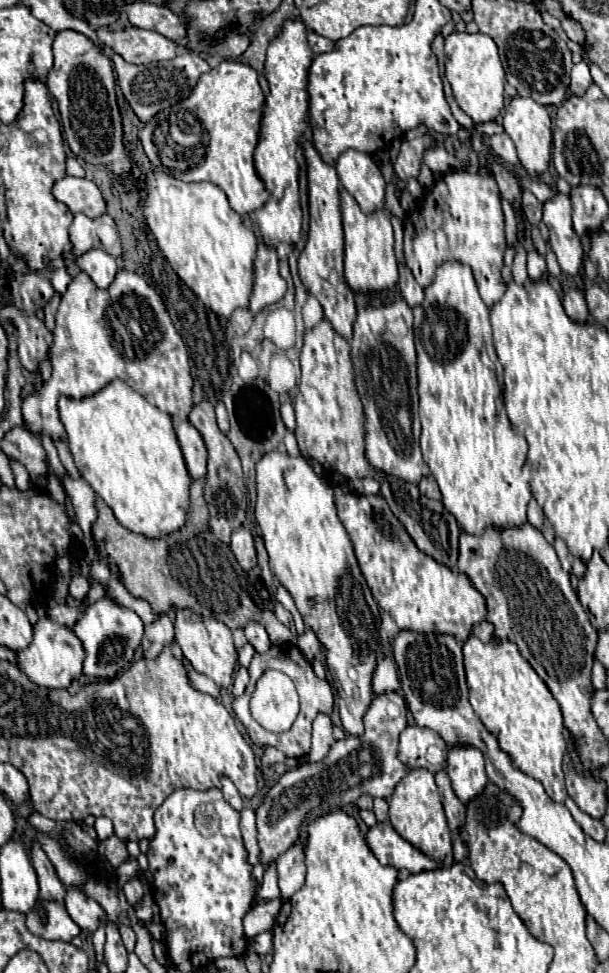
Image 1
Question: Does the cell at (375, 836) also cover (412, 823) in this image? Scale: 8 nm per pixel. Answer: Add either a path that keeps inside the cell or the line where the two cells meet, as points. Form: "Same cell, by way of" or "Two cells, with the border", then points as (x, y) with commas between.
Two cells, with the border (390, 824), (402, 839), (411, 843), (416, 849), (422, 851), (424, 855), (428, 855), (430, 859), (439, 862), (448, 861)

